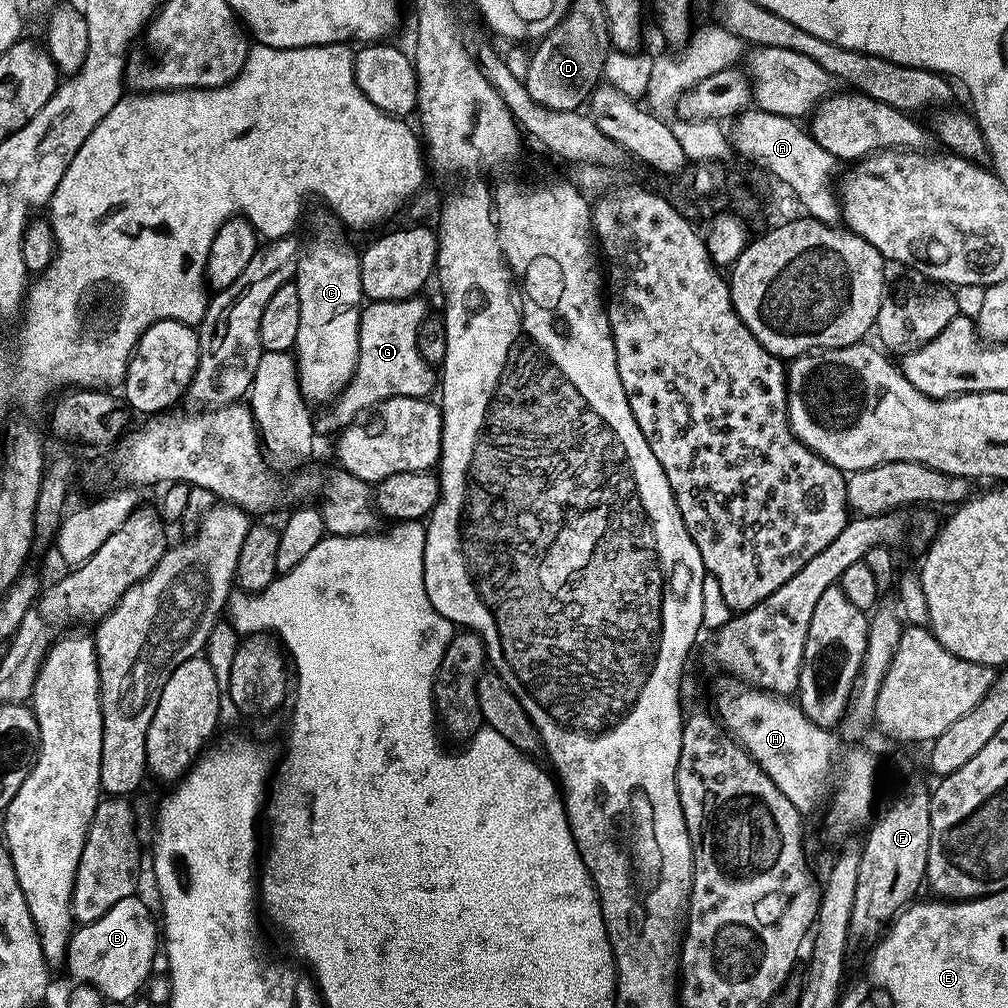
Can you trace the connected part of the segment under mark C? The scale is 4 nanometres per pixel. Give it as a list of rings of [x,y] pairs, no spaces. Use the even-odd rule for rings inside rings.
[[[323,211],[312,216],[312,241],[308,248],[306,244],[306,254],[301,255],[294,281],[298,290],[298,338],[294,349],[297,380],[302,396],[312,406],[331,405],[354,374],[360,353],[360,307],[365,299],[357,249],[348,245],[348,240],[344,237],[346,228],[340,217],[333,216],[331,211]]]

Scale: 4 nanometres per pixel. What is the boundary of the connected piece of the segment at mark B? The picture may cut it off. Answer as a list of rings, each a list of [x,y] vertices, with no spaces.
[[[133,894],[122,898],[122,902],[114,902],[114,906],[110,906],[110,910],[102,914],[102,918],[89,924],[80,924],[68,940],[66,969],[68,968],[69,974],[73,976],[71,979],[94,986],[104,995],[105,1001],[131,1001],[137,995],[135,992],[147,982],[156,956],[158,960],[158,920],[157,917],[156,920],[152,917],[147,902],[139,900],[138,897],[139,895]]]

